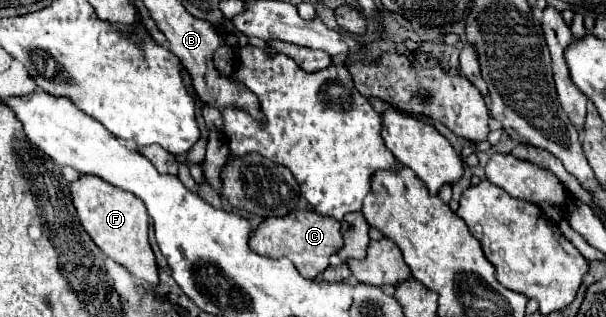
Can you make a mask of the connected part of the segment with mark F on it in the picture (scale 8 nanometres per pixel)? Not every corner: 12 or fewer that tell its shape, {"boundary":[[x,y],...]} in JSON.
{"boundary":[[82,175],[70,193],[92,241],[158,285],[150,217],[136,195]]}

